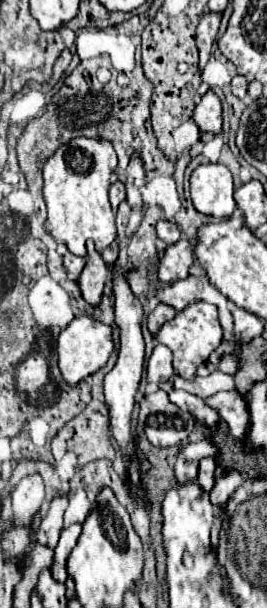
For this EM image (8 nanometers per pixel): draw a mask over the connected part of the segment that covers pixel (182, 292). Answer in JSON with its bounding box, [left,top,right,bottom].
[149,276,234,342]

